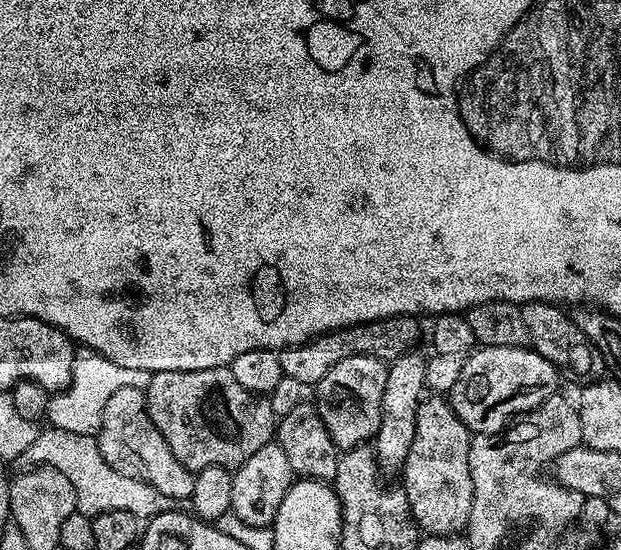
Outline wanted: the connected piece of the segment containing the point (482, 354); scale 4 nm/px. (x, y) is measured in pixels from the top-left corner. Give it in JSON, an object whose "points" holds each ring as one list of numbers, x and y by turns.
{"points":[[484,344,476,347,463,360,457,382,453,383,449,393,451,409,453,414,457,414,457,418,461,418,461,422,465,422,465,426,472,434,494,436,502,433,503,429,508,427,516,418,534,412,550,396,556,395,560,391,559,380,561,381,559,369,553,366,553,362,541,358,541,354,537,354,535,349,530,346,518,348,517,346]]}

